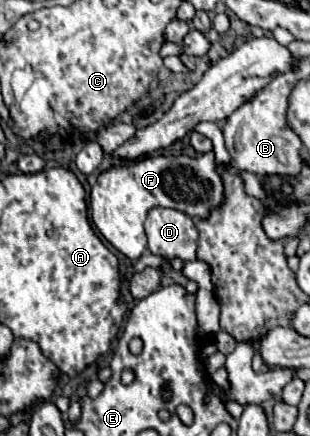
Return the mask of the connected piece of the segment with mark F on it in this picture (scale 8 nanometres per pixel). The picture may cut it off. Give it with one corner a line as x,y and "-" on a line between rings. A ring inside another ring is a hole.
203,153
197,157
157,155
143,157
125,165
113,165
111,169
101,171
89,197
91,219
99,233
119,253
135,261
147,247
147,237
143,235
143,221
151,207
187,205
191,217
209,219
211,211
223,205
223,181
217,173
213,153

